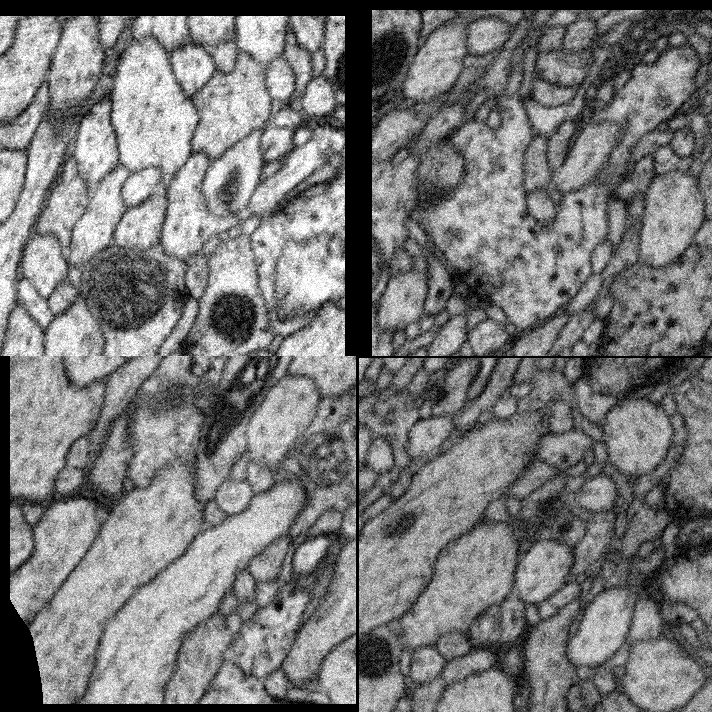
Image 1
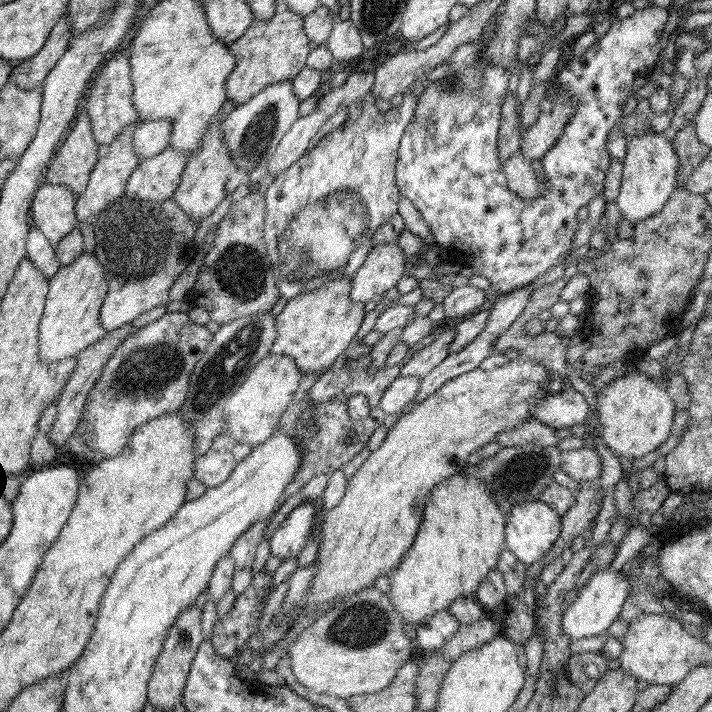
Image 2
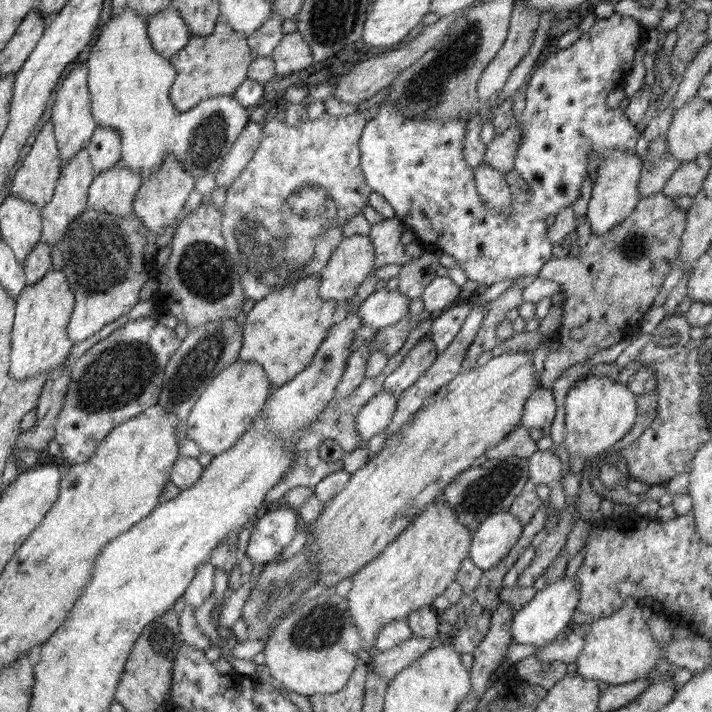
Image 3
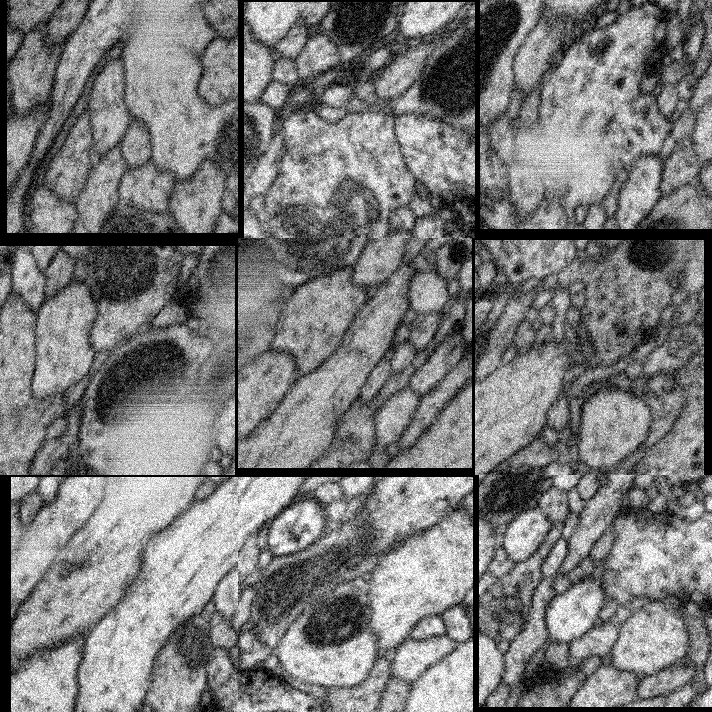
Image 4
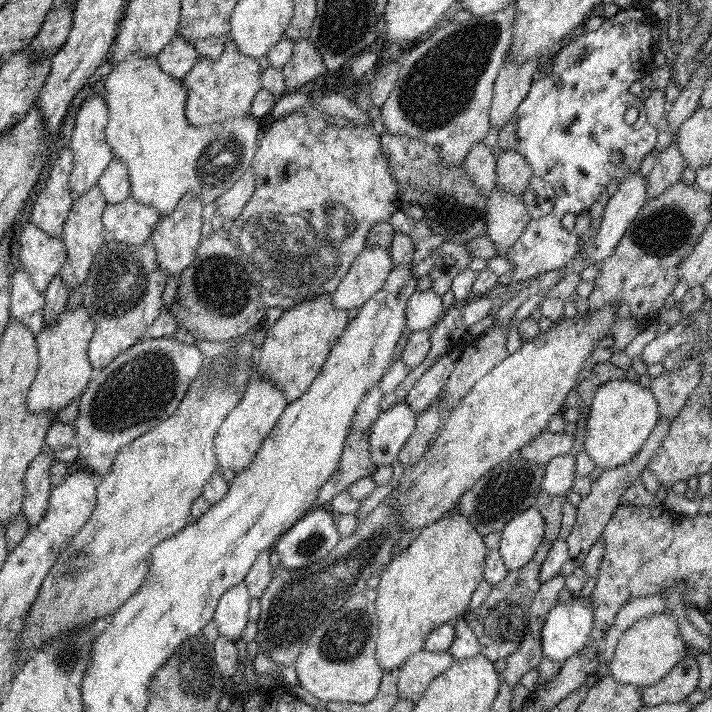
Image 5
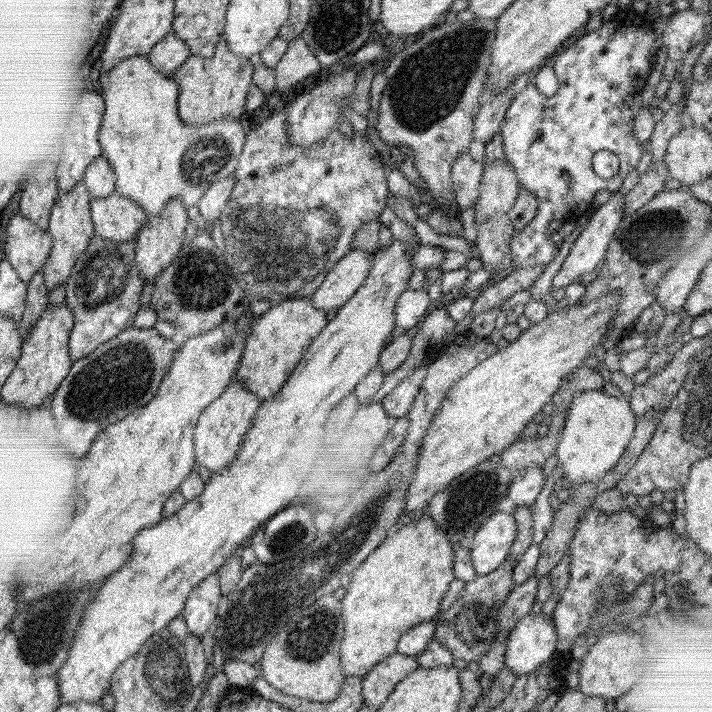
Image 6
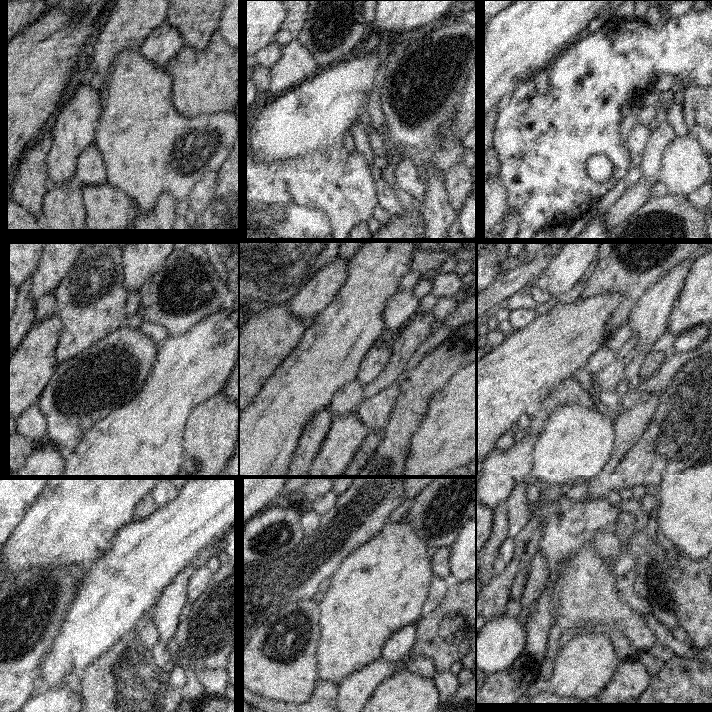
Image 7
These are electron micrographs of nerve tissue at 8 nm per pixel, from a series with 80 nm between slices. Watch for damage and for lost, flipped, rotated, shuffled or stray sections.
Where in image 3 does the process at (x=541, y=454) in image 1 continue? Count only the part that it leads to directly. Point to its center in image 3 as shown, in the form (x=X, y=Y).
(x=540, y=408)

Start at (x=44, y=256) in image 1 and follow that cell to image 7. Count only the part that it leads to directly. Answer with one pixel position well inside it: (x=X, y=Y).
(x=20, y=251)

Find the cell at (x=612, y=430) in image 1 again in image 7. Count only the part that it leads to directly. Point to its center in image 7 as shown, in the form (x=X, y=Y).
(x=573, y=451)

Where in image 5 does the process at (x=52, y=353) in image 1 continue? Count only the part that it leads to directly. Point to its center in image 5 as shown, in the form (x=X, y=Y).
(x=65, y=368)

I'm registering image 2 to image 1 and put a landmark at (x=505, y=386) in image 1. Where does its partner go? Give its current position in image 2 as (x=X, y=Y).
(x=485, y=349)

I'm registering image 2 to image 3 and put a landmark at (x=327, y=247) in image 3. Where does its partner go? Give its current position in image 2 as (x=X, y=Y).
(x=359, y=259)

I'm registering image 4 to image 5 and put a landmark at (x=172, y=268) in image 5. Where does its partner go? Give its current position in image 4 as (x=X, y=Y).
(x=184, y=258)

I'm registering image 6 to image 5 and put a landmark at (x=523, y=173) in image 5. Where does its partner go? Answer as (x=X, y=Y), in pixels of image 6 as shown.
(x=509, y=176)

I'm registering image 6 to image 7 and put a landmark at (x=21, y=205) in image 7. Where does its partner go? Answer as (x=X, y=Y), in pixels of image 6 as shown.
(x=32, y=224)

